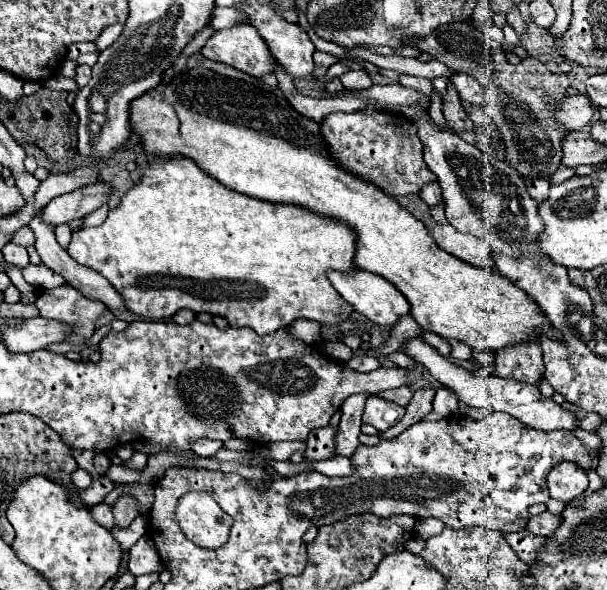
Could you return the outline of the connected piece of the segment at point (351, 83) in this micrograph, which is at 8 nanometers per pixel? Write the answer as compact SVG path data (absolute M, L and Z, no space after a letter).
M364 69L346 71L344 75L340 75L340 81L342 81L344 89L348 89L348 91L360 91L360 89L368 89L372 85L372 81Z

